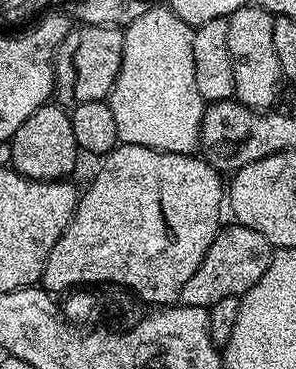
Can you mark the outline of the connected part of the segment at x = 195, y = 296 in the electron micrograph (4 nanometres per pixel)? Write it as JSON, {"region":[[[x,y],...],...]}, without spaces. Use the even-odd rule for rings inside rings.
{"region":[[[238,223],[220,228],[219,234],[209,243],[209,251],[205,251],[205,259],[201,259],[201,267],[193,271],[193,279],[185,283],[179,301],[184,305],[210,309],[213,303],[221,303],[221,299],[242,297],[265,275],[271,262],[273,247],[265,239],[265,235],[257,235],[249,227]]]}

